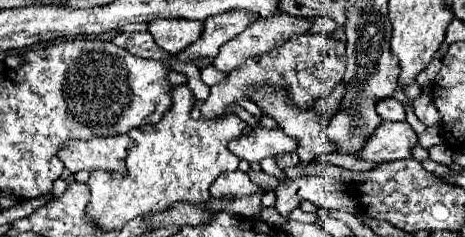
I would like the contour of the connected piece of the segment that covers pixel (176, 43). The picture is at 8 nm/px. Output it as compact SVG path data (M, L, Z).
M156 20L148 24L148 32L154 36L156 44L168 54L182 52L188 44L196 42L202 34L202 22L194 20Z

